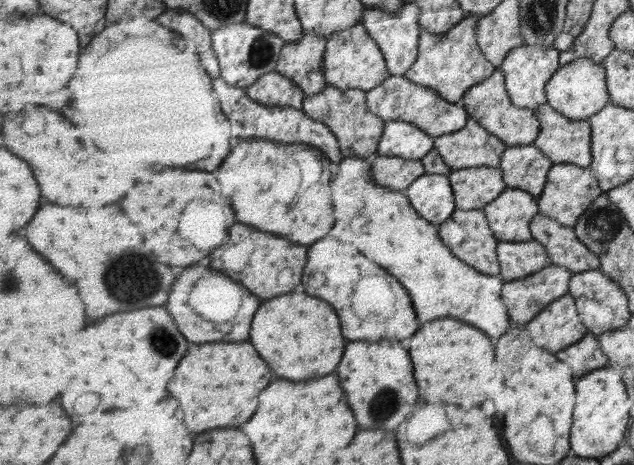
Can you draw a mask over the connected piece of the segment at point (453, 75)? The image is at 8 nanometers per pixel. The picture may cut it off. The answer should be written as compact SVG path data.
M481 16L465 17L450 32L437 34L422 29L419 42L419 55L416 64L404 75L404 78L439 91L439 96L452 103L460 103L469 86L486 81L494 71L481 52L477 41L477 20Z

